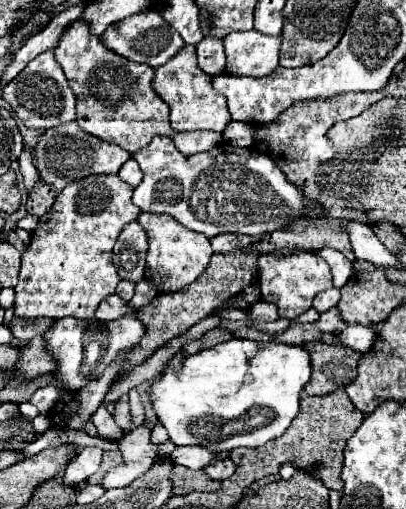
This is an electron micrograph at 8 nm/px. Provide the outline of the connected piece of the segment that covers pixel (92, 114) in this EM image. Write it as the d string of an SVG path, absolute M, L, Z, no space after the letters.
M75 22L67 28L55 48L55 58L77 98L77 124L87 134L113 142L131 154L147 146L157 134L171 136L177 149L185 156L207 152L223 142L221 134L216 132L173 132L169 126L169 106L151 86L155 74L153 68L135 64L107 50L97 36L89 34L85 22Z

